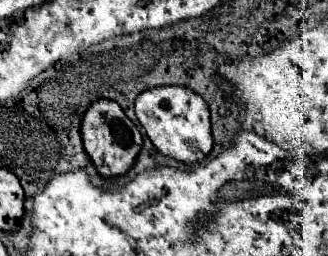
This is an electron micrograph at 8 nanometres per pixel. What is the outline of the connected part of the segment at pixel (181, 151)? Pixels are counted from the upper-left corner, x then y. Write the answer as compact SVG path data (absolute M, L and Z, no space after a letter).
M154 87L142 91L134 101L134 113L144 127L150 141L156 149L168 157L176 157L186 163L194 163L204 159L212 149L212 133L210 133L210 113L206 101L190 91L188 87Z

